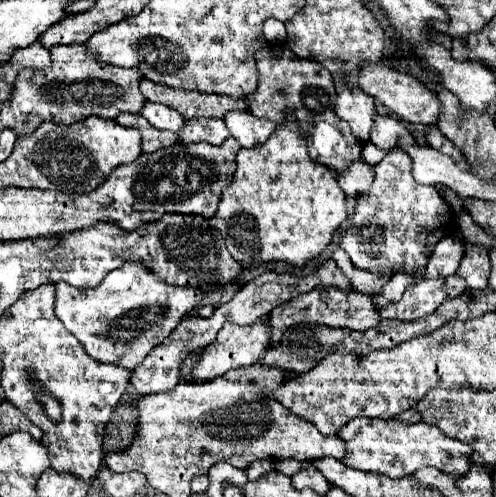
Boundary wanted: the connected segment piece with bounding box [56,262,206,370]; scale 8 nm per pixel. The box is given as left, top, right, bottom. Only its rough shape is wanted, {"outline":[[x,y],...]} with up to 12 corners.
{"outline":[[124,262],[56,284],[56,316],[98,362],[132,370],[206,294]]}

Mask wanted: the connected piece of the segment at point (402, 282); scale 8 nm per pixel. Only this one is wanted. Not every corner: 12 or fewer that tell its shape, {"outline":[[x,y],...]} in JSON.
{"outline":[[396,274],[372,298],[374,308],[382,310],[396,302],[410,284],[420,280]]}

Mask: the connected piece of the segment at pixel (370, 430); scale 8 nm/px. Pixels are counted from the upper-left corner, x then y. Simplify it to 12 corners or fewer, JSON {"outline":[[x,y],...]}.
{"outline":[[352,418],[344,464],[388,478],[434,466],[458,480],[472,446],[436,426]]}

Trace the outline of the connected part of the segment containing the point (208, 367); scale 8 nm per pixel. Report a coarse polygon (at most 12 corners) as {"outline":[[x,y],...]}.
{"outline":[[268,322],[224,324],[192,366],[190,382],[256,364]]}

